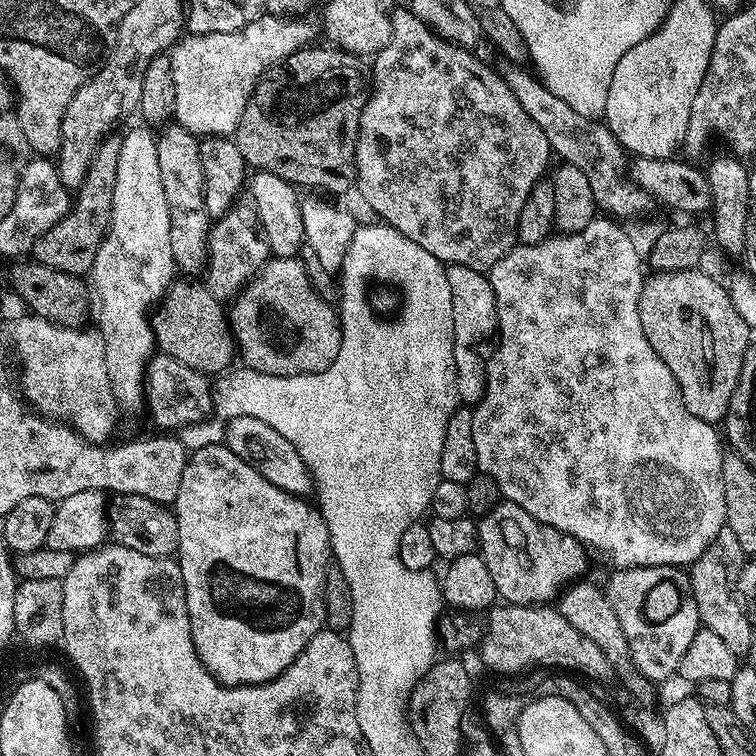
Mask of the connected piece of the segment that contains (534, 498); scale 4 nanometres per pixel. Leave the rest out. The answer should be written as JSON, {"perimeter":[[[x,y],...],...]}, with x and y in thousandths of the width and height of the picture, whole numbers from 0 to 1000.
{"perimeter":[[[790,288],[783,291],[780,299],[775,299],[775,304],[769,307],[731,310],[725,316],[718,317],[716,323],[684,321],[668,339],[659,341],[659,347],[644,361],[648,378],[653,384],[653,399],[656,401],[656,438],[653,440],[653,450],[657,450],[657,455],[656,462],[651,466],[651,472],[647,470],[643,476],[640,520],[634,532],[624,540],[624,552],[627,553],[627,595],[632,601],[632,620],[636,624],[642,624],[648,632],[653,632],[653,638],[659,638],[661,655],[671,665],[690,669],[690,675],[696,675],[696,680],[701,680],[712,690],[717,690],[733,701],[743,701],[743,706],[754,706],[766,720],[776,722],[784,731],[795,730],[811,746],[808,749],[811,753],[864,751],[865,749],[881,749],[882,746],[890,749],[914,749],[934,728],[934,722],[939,722],[942,713],[960,697],[960,659],[955,648],[955,606],[958,604],[959,594],[956,591],[952,593],[952,582],[955,587],[954,573],[951,577],[947,573],[948,567],[943,562],[929,558],[926,553],[918,553],[918,548],[913,548],[913,542],[907,542],[907,537],[902,532],[902,521],[897,516],[897,505],[892,500],[892,495],[886,495],[886,484],[881,484],[881,479],[876,479],[876,474],[870,474],[870,468],[865,468],[865,458],[860,458],[860,452],[849,437],[847,390],[852,382],[854,354],[849,348],[849,333],[841,329],[841,323],[831,313],[829,304],[819,302],[815,296],[819,295],[810,288]]]}

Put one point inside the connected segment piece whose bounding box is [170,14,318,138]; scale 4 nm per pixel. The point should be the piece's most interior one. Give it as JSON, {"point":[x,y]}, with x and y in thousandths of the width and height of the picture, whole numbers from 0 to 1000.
{"point":[283,98]}

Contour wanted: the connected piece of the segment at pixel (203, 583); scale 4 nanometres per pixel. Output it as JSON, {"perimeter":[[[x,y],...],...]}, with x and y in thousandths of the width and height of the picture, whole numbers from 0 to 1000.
{"perimeter":[[[295,586],[279,587],[271,593],[261,593],[250,602],[246,616],[241,622],[241,643],[235,643],[235,653],[230,676],[235,690],[235,728],[233,735],[241,754],[241,770],[246,780],[246,802],[251,817],[251,833],[257,844],[257,854],[262,860],[262,870],[283,892],[291,905],[316,907],[319,905],[349,905],[373,892],[399,865],[405,849],[415,844],[430,829],[429,824],[429,765],[437,750],[437,721],[434,697],[422,671],[407,668],[406,660],[386,656],[373,649],[362,638],[352,638],[336,616],[320,611],[315,601],[310,601]]]}

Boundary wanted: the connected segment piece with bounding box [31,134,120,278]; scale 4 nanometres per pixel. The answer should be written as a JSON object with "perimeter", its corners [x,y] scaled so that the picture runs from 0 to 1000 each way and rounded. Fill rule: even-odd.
{"perimeter":[[[149,177],[135,187],[119,220],[111,231],[111,239],[103,246],[106,261],[99,261],[86,286],[61,310],[56,310],[45,320],[41,337],[53,349],[79,357],[86,362],[115,366],[124,352],[124,341],[130,341],[130,331],[143,308],[148,292],[151,272],[151,235],[156,235],[156,198],[159,180]]]}

